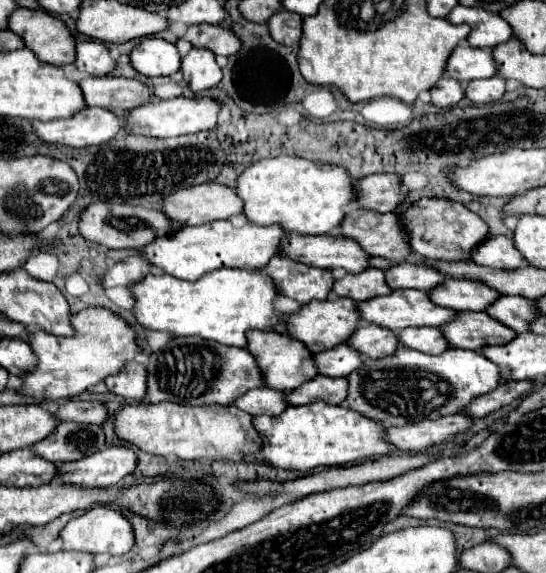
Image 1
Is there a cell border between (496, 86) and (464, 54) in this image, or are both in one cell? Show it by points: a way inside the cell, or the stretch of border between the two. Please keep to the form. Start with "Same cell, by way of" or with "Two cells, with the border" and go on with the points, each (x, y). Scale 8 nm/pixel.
Two cells, with the border (465, 85), (468, 82), (471, 82), (472, 80), (492, 78), (492, 76), (498, 74)

